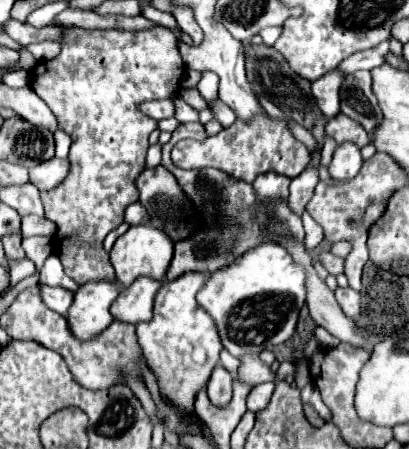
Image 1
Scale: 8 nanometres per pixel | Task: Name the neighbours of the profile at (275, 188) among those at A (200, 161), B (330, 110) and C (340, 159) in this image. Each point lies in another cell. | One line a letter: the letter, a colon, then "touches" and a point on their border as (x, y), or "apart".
A: touches (271, 171)
B: apart
C: apart

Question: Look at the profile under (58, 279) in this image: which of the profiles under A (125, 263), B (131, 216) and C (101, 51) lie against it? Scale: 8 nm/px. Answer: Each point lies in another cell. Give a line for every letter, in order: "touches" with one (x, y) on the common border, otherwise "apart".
A: apart
B: apart
C: touches (64, 269)

